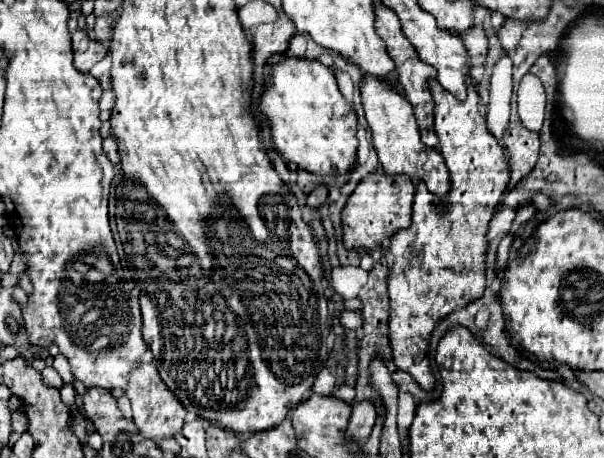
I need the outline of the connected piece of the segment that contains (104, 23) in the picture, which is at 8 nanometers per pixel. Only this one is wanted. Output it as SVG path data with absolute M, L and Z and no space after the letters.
M101 16L101 18L96 18L93 29L96 40L104 41L110 39L112 36L111 31L113 23L114 19L109 18L109 16Z

